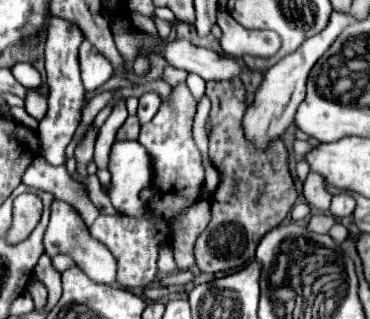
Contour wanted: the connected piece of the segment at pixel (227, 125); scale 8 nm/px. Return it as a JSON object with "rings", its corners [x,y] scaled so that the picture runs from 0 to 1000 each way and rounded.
{"rings":[[[649,241],[557,260],[557,304],[573,323],[562,367],[568,498],[595,542],[595,574],[568,636],[573,687],[524,762],[530,831],[546,856],[627,850],[670,831],[686,812],[697,755],[773,687],[805,618],[762,442],[741,442],[719,473],[686,467],[686,455],[665,442],[654,404],[654,367],[665,348],[659,298],[665,285]]]}

